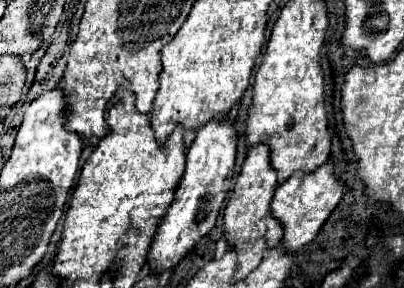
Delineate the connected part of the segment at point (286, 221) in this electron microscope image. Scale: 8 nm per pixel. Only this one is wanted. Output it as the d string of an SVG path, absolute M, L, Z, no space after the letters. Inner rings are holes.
M330 160L326 164L322 164L316 172L312 172L312 174L298 172L290 180L286 180L282 186L278 186L276 194L272 198L272 204L270 204L270 212L284 226L282 248L288 254L294 254L302 246L312 242L316 238L316 234L320 232L320 228L324 226L324 222L328 220L328 216L332 214L332 210L342 200L342 196L344 196L344 186L334 176L334 164ZM300 176L304 180L298 180Z

